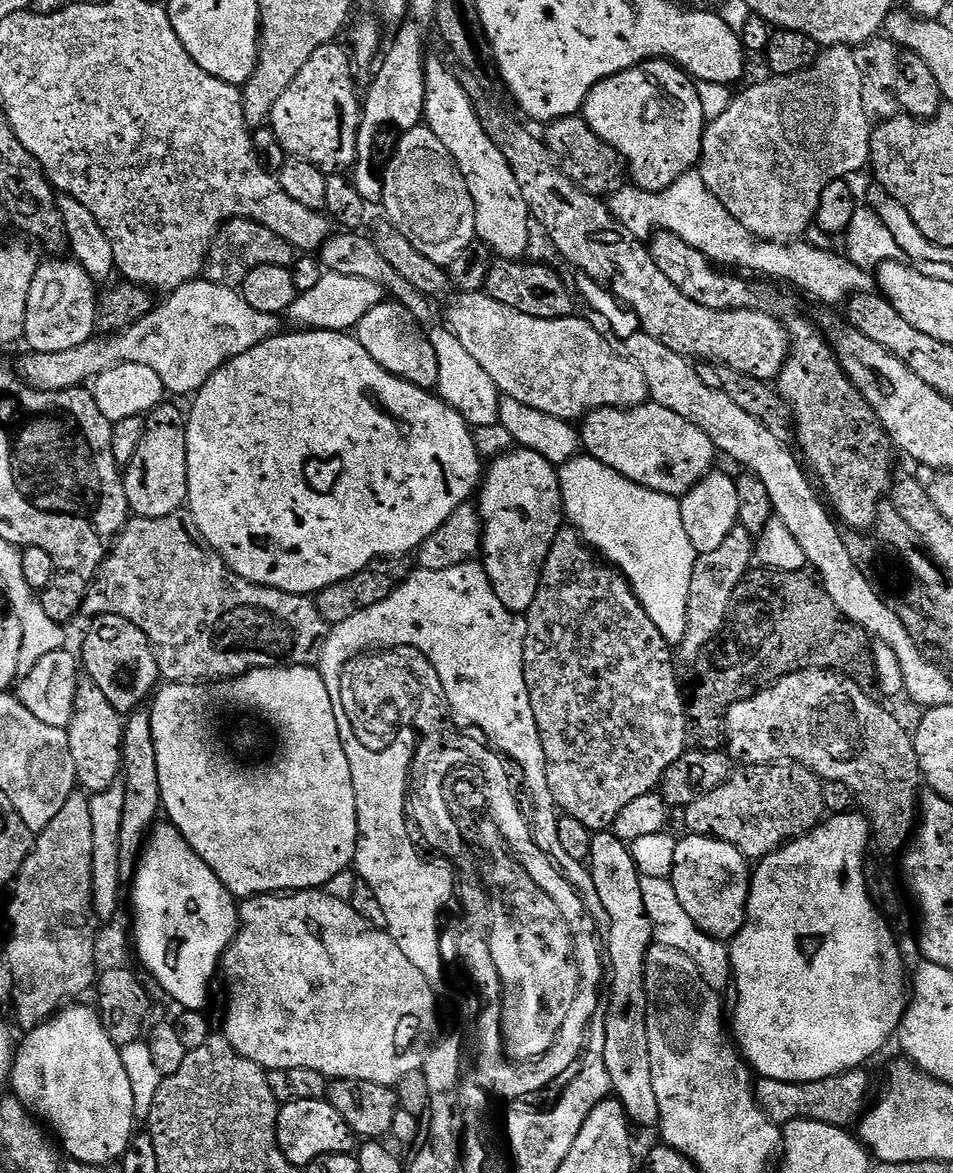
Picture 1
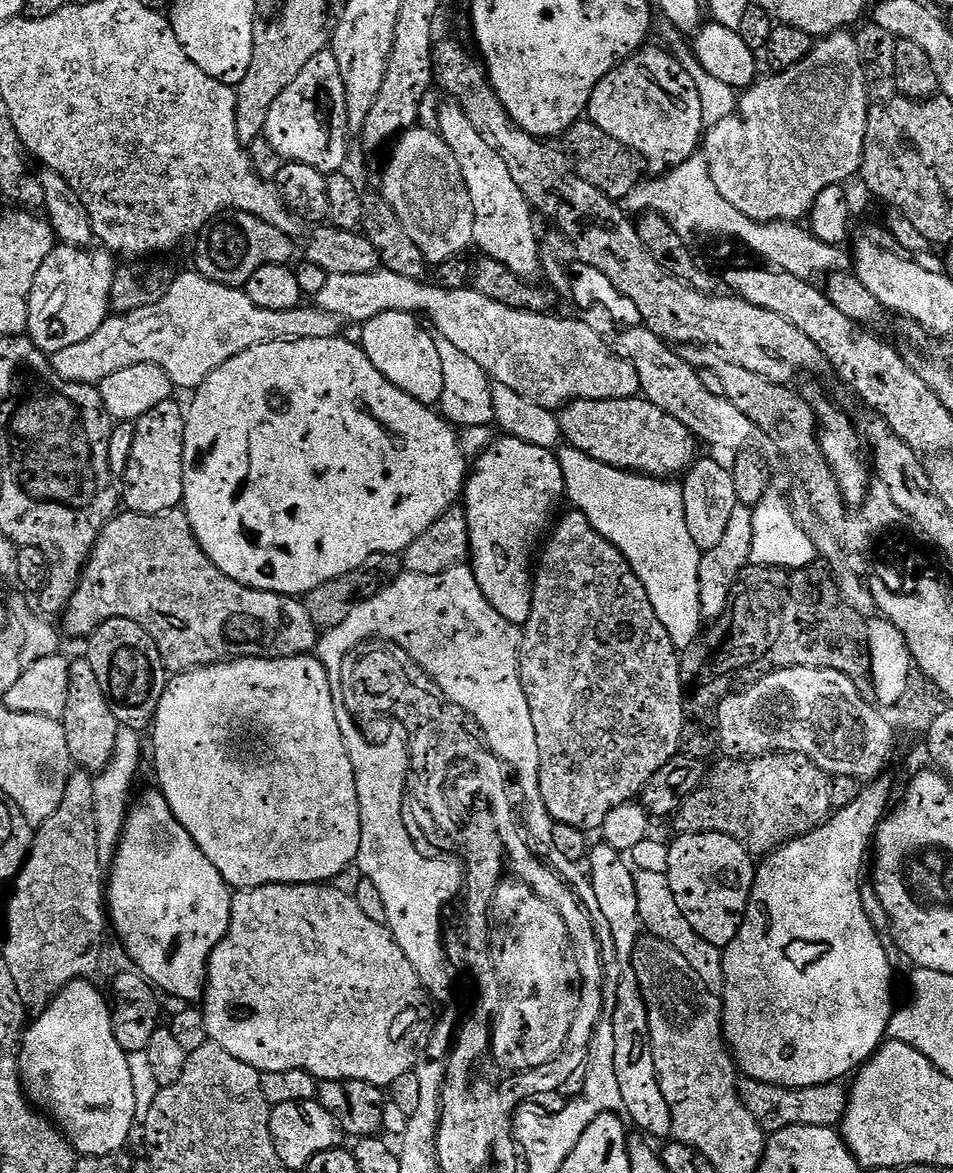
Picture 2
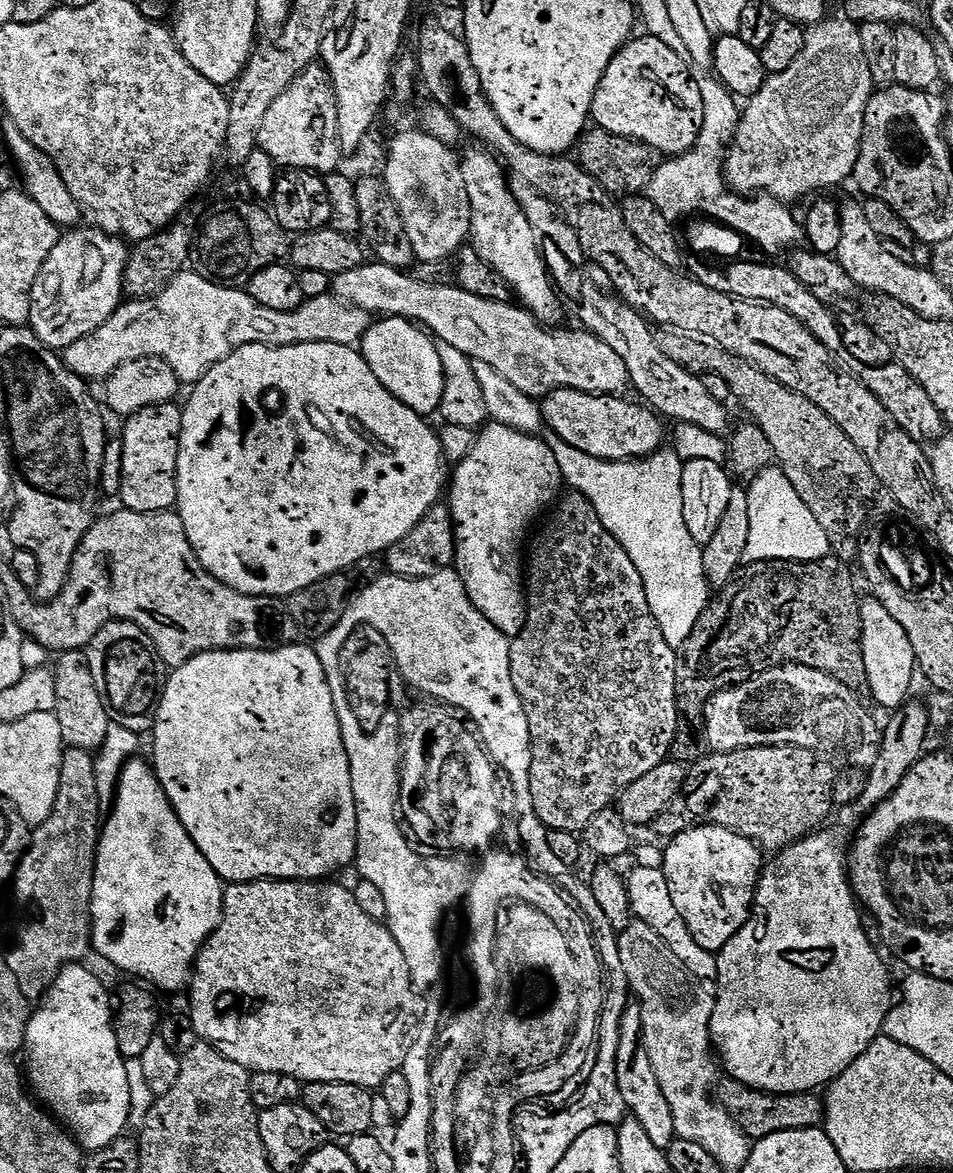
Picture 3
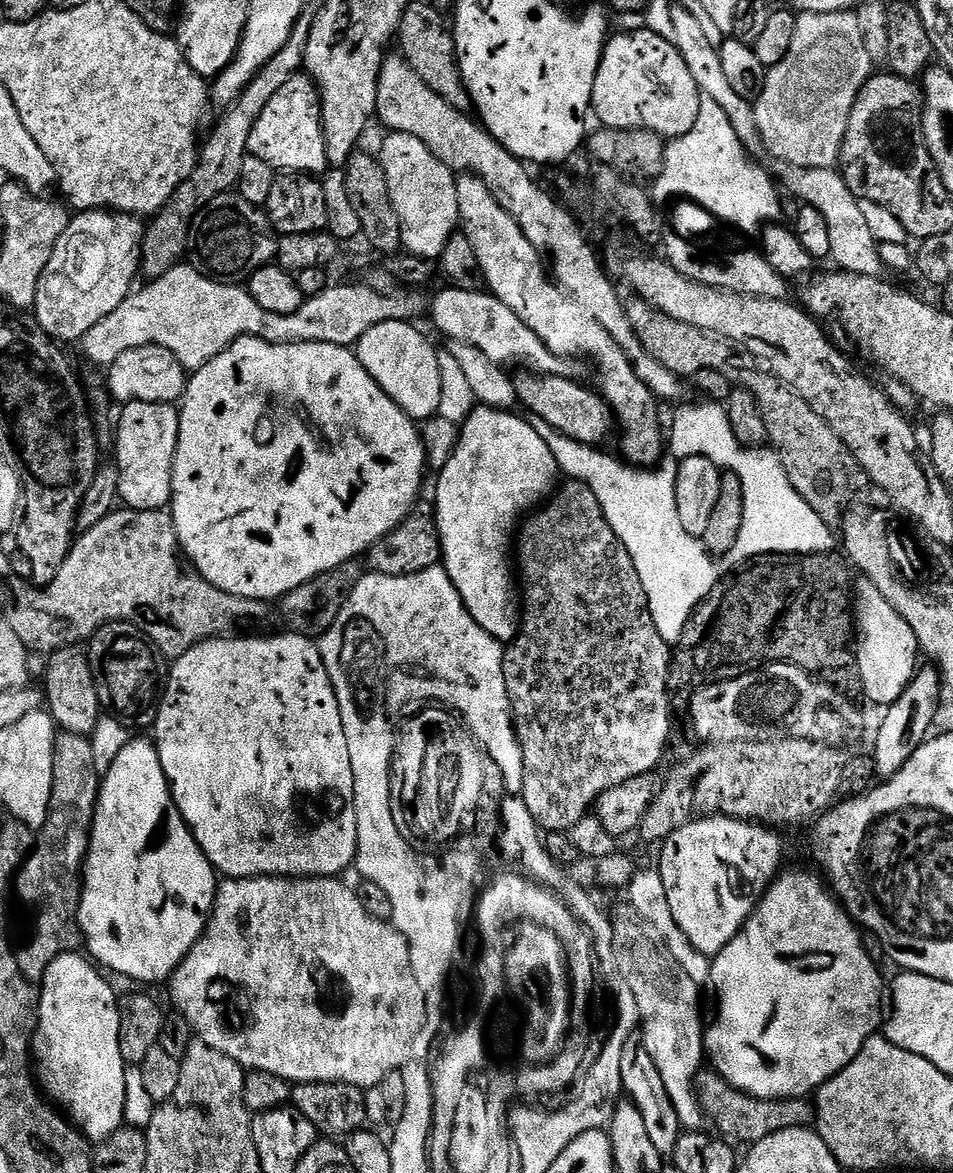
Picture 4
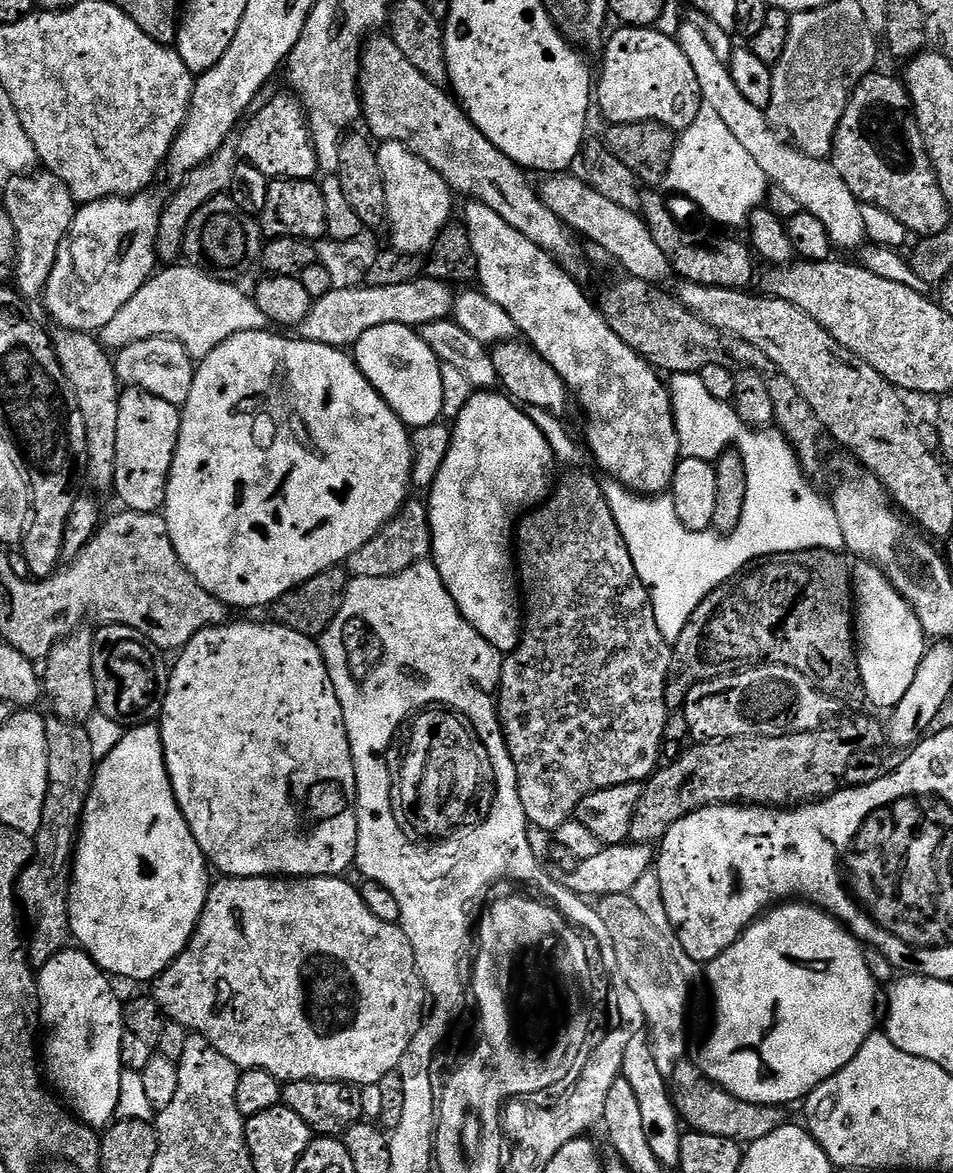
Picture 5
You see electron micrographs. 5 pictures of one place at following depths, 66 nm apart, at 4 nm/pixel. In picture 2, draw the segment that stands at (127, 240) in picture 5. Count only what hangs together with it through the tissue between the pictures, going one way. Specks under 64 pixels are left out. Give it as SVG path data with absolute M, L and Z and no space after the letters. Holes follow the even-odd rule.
M60 244L48 255L46 262L42 262L42 270L38 270L38 278L34 278L34 290L30 290L28 299L26 335L45 354L66 350L66 346L78 346L78 342L86 342L86 338L90 338L90 334L94 334L94 330L98 330L98 326L102 326L102 322L110 315L112 287L118 264L113 253L107 250L92 251Z

